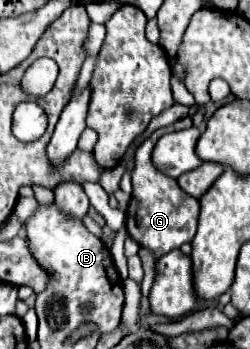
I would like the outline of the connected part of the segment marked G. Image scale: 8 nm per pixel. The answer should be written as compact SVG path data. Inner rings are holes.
M181 118L177 122L173 122L171 126L159 128L155 130L135 152L135 168L131 172L132 176L132 196L131 204L127 208L127 232L129 236L141 246L153 252L153 258L159 260L161 256L165 256L167 252L179 248L185 242L191 242L197 230L197 222L199 222L199 200L189 196L187 192L181 190L181 186L177 184L175 178L159 172L153 166L151 160L151 152L157 144L157 140L169 132L177 132L177 130L185 130L189 128L193 122L191 118Z

